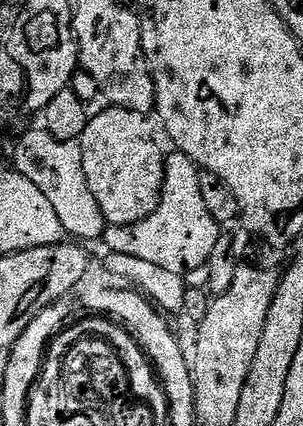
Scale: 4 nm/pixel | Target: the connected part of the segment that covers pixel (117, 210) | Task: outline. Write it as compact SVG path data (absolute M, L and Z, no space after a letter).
M108 106L105 109L105 112L100 112L97 116L95 113L89 119L84 135L79 141L79 146L84 151L86 178L109 225L137 224L150 218L158 210L161 197L164 195L166 152L160 149L160 144L156 141L156 132L148 121L151 119L145 113L131 112L115 106Z

